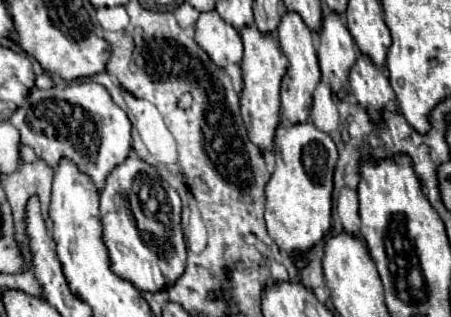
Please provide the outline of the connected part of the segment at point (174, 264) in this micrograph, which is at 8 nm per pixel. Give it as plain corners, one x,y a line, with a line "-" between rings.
135,152
129,154
129,158
119,164
119,168
115,168
109,176
107,176
107,184
105,190
101,194
101,222
103,222
103,242
107,246
109,252
109,266
111,272
115,272
119,278
131,282
137,290
141,292
159,292
165,290
167,286
175,284
187,264
187,250
185,250
185,236
183,236
183,228
181,228
181,198
179,194
169,186
163,184
165,192
167,192
167,202
171,206
171,222
167,232
167,240
163,240
163,246
149,246
143,242
133,212
129,208
129,190
133,188
133,182
139,174
155,174
155,178
159,180
157,172
153,166
145,164
143,160
137,158

